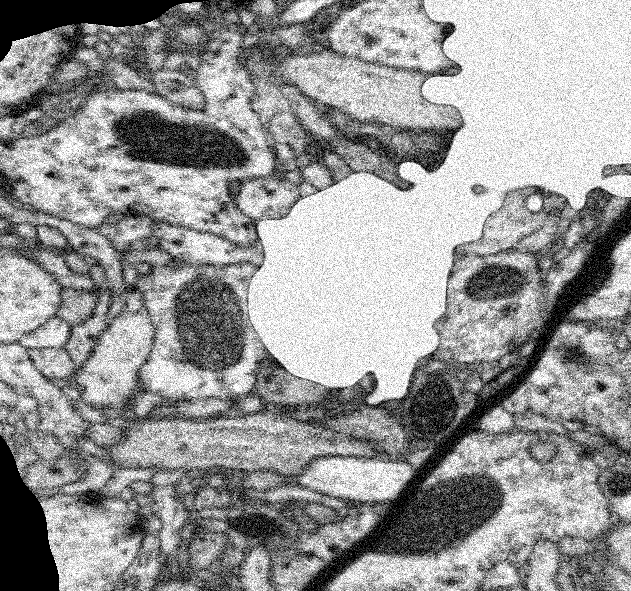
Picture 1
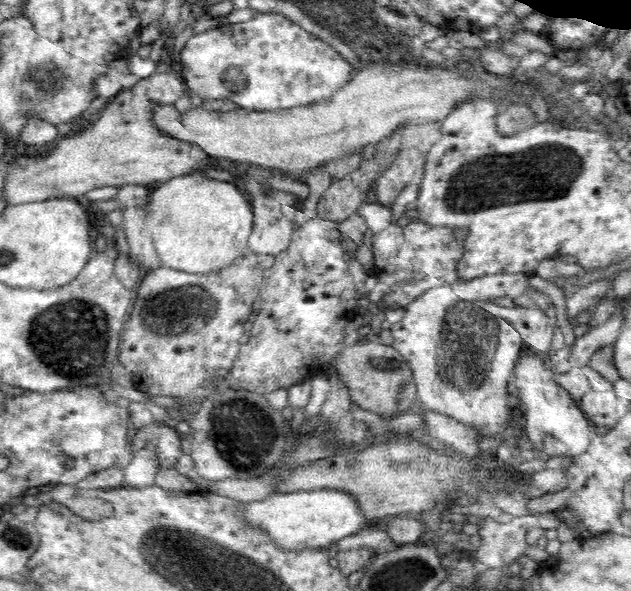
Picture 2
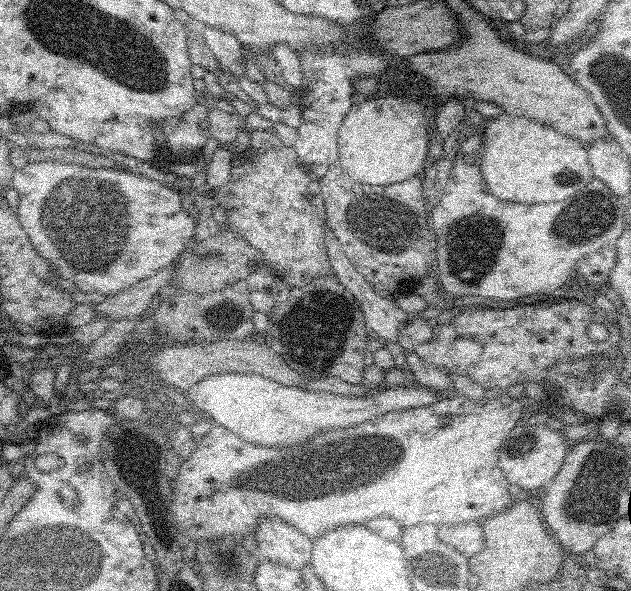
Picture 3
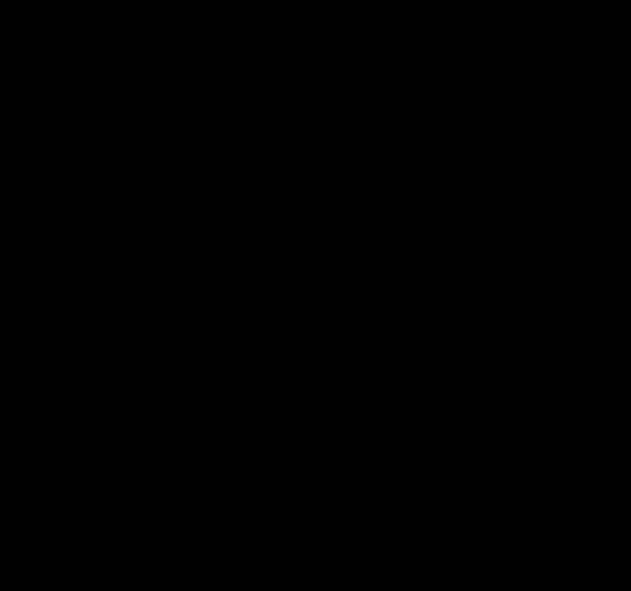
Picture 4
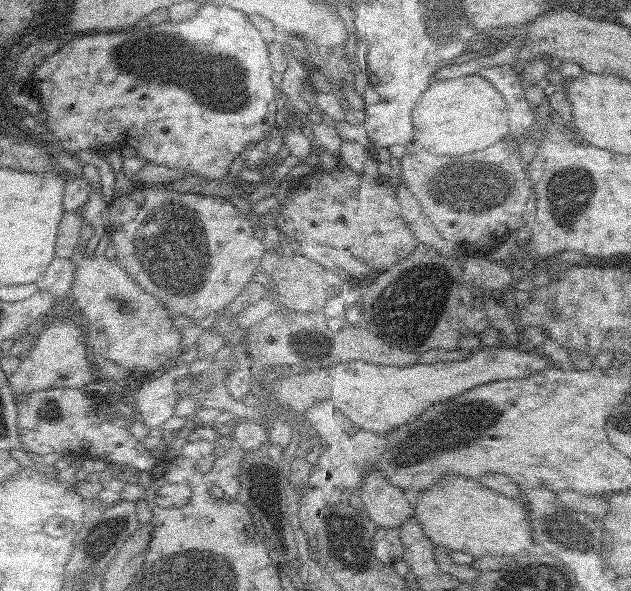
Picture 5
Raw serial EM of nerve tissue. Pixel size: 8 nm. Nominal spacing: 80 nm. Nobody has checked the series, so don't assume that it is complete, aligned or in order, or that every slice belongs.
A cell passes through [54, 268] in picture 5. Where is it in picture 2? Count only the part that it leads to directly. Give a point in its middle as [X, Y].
[567, 373]

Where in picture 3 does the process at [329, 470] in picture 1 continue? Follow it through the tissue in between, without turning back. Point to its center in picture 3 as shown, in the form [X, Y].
[268, 414]

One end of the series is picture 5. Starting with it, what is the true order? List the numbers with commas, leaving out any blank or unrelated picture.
5, 3, 2, 1

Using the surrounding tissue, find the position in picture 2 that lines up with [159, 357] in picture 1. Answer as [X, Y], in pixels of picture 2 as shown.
[505, 391]

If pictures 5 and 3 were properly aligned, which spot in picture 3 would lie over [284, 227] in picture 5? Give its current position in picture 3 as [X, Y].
[220, 202]

